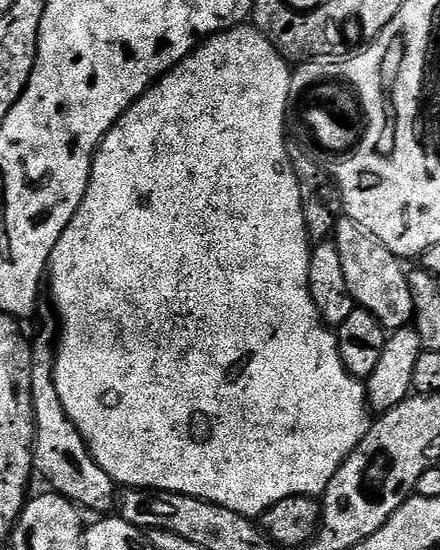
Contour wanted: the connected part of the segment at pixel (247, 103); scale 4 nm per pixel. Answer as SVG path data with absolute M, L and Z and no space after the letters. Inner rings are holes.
M239 26L229 28L226 32L217 32L215 36L205 37L194 51L188 54L172 71L155 82L130 109L123 114L108 130L108 134L98 146L98 152L92 162L88 190L84 194L84 202L80 202L80 210L68 222L68 230L60 234L60 242L50 255L48 269L48 292L54 295L54 304L58 307L58 316L62 319L60 335L56 340L56 355L54 358L54 377L56 390L60 390L60 402L64 402L64 410L72 418L72 422L80 430L82 439L90 448L95 462L113 478L115 485L126 488L151 488L157 492L179 492L195 496L201 500L212 502L216 506L224 506L228 510L236 510L236 514L251 518L260 518L276 502L284 502L284 498L293 496L321 497L328 482L340 470L343 462L350 457L352 450L364 438L364 434L372 423L372 409L368 403L365 383L359 377L351 376L347 372L344 362L340 358L338 337L320 318L316 310L316 302L310 293L308 282L308 266L310 265L310 249L312 241L306 223L304 222L304 206L300 202L300 182L296 178L296 170L290 161L288 139L286 140L286 107L290 104L291 65L286 57L279 54L277 48L259 28L253 26Z

